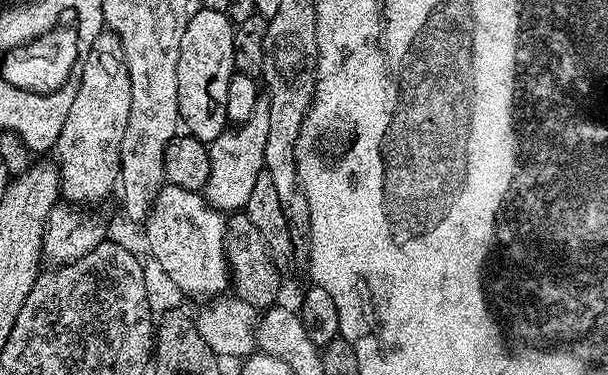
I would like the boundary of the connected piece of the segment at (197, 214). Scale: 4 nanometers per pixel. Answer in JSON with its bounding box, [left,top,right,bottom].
[146,184,230,300]

